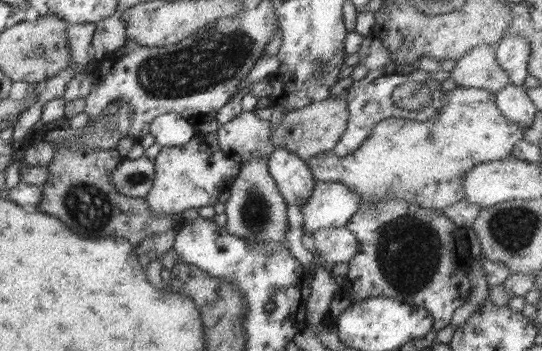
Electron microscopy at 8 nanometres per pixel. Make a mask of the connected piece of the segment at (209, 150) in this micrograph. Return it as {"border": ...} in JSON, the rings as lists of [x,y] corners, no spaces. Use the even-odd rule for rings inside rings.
{"border":[[[198,132],[188,144],[162,147],[153,160],[155,177],[150,192],[143,197],[152,214],[182,214],[188,208],[214,206],[225,203],[230,196],[232,182],[239,173],[239,162],[221,151],[216,133]]]}

